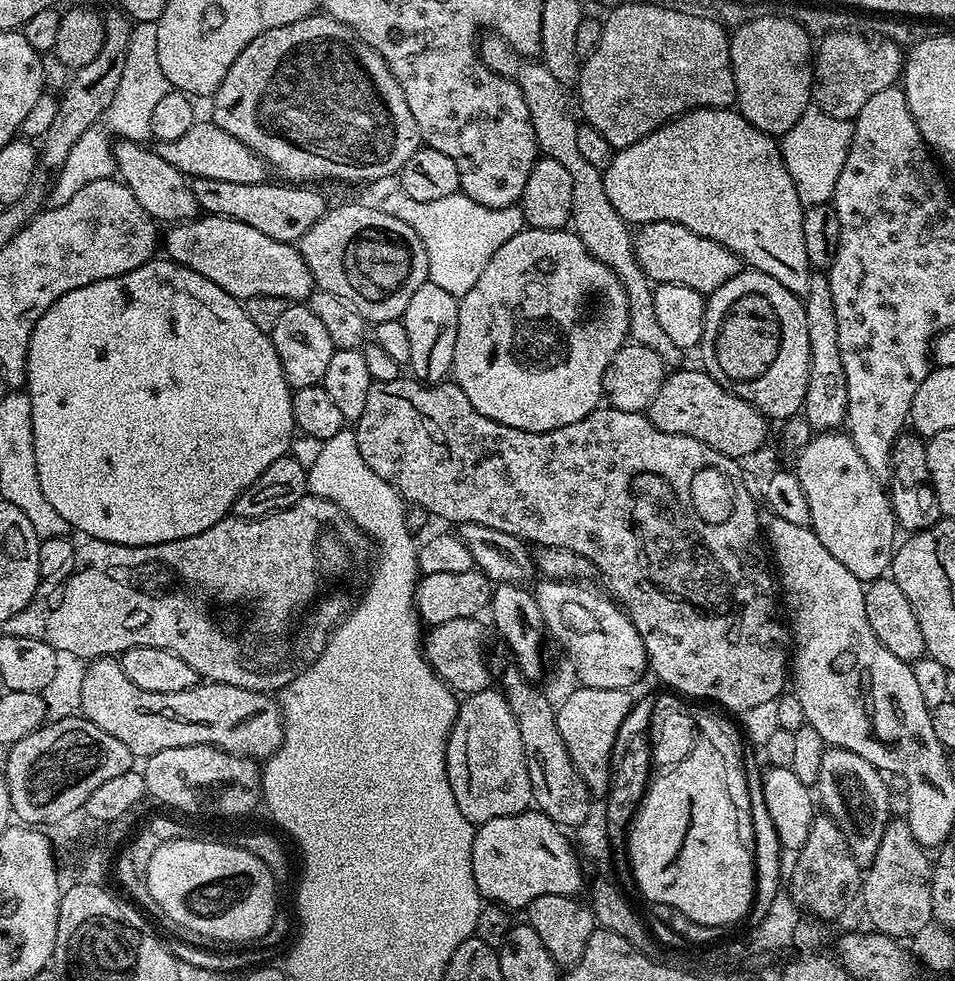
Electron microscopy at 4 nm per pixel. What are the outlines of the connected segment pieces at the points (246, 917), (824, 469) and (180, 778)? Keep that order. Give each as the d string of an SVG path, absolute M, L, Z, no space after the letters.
M185 838L154 850L146 873L146 892L181 929L228 940L231 944L259 941L278 919L277 877L239 843Z
M840 430L821 431L813 435L812 441L800 452L796 459L794 471L802 490L806 490L806 498L810 502L810 527L812 533L858 578L861 582L881 579L892 567L892 553L898 547L898 525L894 518L892 503L888 501L885 485L874 474L870 474L870 466L858 454L858 446Z
M214 744L174 746L174 750L158 750L158 754L147 757L143 764L147 795L180 812L205 812L208 816L244 816L262 800L261 765L249 756L227 752Z

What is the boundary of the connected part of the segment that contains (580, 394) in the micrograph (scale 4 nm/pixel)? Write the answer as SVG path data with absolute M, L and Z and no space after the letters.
M525 227L524 231L514 234L486 262L486 270L482 270L478 282L474 282L472 289L465 296L459 297L460 309L458 310L458 342L454 342L454 362L451 375L454 383L470 398L470 406L478 410L486 418L490 418L499 424L514 426L518 430L527 432L545 432L562 426L570 426L570 422L578 422L578 418L586 418L595 408L601 407L604 396L604 375L606 366L610 366L610 358L618 354L618 350L629 339L628 323L630 322L630 310L626 290L622 282L616 276L608 264L598 262L586 246L576 237L575 232L559 228L558 230L542 230L541 228Z

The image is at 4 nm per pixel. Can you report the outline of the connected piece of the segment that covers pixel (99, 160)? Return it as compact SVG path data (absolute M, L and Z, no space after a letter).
M156 22L133 23L130 42L126 46L126 63L124 63L122 79L118 81L118 90L114 93L114 99L111 100L110 106L104 112L102 123L92 124L90 130L86 130L86 134L82 134L82 138L78 138L78 142L74 142L74 146L70 146L70 154L66 154L66 162L62 162L59 172L55 173L52 182L51 207L57 208L66 202L70 202L70 198L74 198L74 194L78 194L78 190L82 190L82 186L86 186L90 182L98 182L99 180L115 177L117 175L116 160L112 156L114 140L113 137L108 137L108 132L117 132L115 135L121 140L151 141L153 135L150 130L150 121L154 118L154 110L158 107L158 101L169 90L170 85L166 74L162 74L162 65L158 63L158 26Z

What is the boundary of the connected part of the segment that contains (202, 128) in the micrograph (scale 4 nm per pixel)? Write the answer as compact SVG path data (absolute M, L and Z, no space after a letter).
M197 122L182 134L182 138L163 141L159 145L160 157L188 178L218 178L218 182L246 182L262 184L269 179L270 169L262 157L254 154L250 146L242 146L238 138L211 122Z

